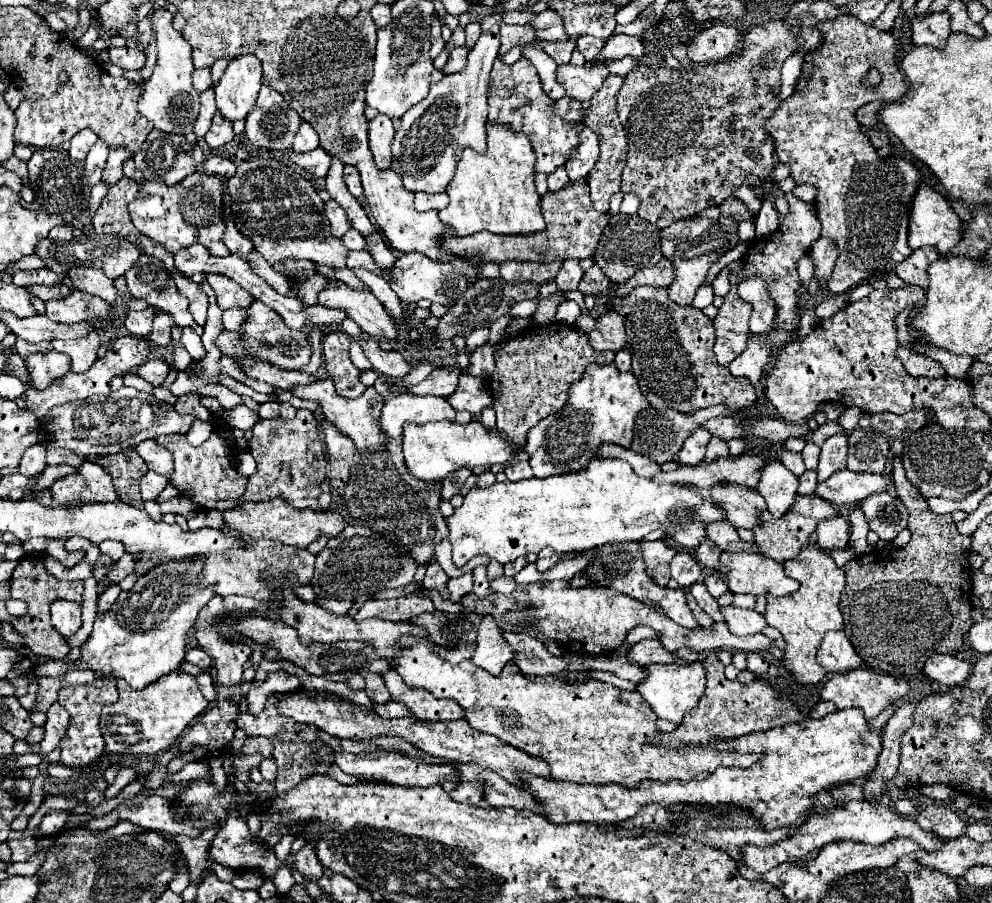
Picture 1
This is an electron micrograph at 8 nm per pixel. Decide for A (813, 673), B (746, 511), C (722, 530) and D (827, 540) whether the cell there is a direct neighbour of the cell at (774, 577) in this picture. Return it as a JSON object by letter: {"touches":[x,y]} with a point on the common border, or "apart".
{"A":{"touches":[787,576]},"B":"apart","C":{"touches":[738,550]},"D":"apart"}

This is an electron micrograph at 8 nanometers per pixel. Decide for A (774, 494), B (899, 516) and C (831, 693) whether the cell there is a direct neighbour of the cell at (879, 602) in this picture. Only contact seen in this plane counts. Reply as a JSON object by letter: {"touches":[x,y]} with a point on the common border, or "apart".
{"A":"apart","B":{"touches":[906,509]},"C":{"touches":[884,672]}}

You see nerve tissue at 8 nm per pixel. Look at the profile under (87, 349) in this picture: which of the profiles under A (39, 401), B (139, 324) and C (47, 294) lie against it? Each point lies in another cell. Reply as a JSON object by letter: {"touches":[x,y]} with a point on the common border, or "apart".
{"A":{"touches":[85,371]},"B":"apart","C":"apart"}

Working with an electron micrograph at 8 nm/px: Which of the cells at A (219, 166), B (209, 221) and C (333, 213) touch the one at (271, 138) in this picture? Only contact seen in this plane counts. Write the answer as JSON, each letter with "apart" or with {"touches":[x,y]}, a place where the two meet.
{"A":"apart","B":"apart","C":"apart"}

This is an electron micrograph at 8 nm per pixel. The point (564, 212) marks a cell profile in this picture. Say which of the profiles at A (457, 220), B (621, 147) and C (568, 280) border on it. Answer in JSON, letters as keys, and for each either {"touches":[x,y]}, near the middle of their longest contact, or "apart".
{"A":{"touches":[509,234]},"B":{"touches":[591,199]},"C":{"touches":[571,258]}}

